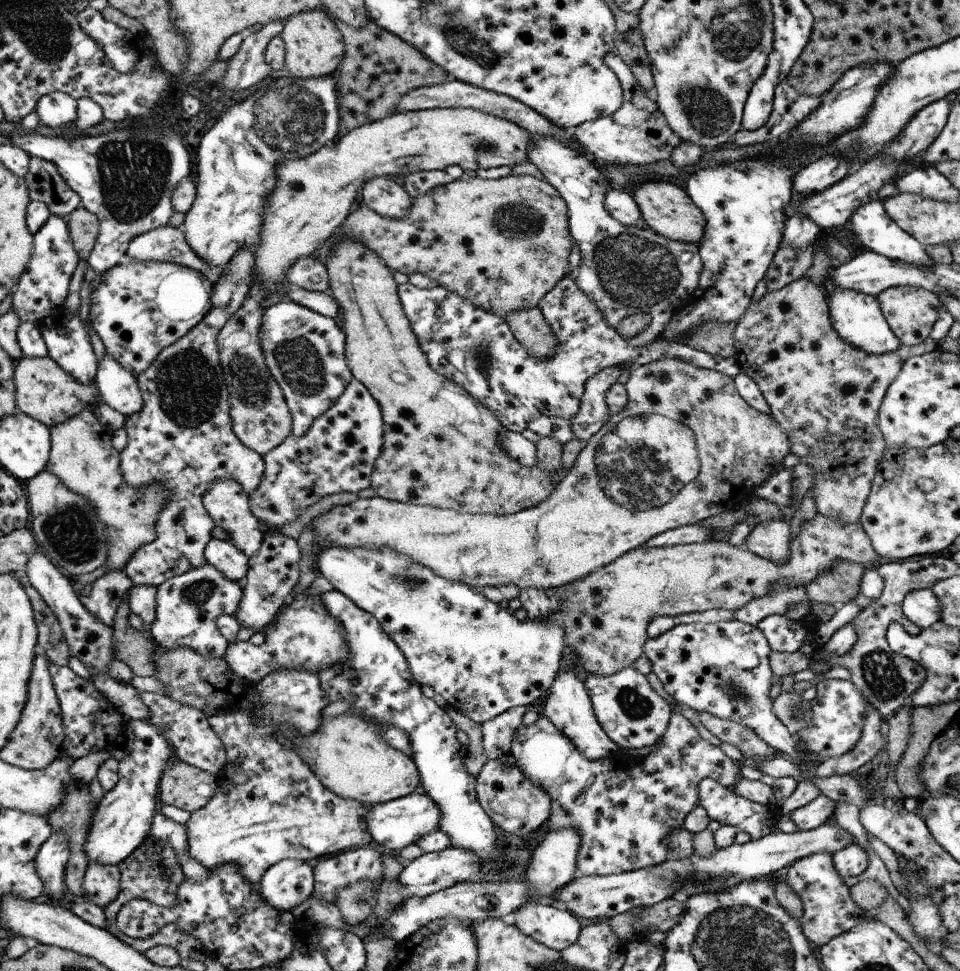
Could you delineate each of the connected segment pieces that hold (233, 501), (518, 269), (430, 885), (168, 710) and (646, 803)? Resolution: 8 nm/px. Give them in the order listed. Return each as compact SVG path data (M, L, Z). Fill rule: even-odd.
M217 479L203 495L204 509L217 527L226 530L233 544L251 558L258 553L263 542L263 533L257 528L260 523L250 511L249 496L233 479Z
M509 175L500 179L482 179L478 176L470 180L456 180L455 182L440 186L426 192L423 196L413 200L413 207L409 214L402 219L388 219L373 212L370 208L362 206L344 220L344 223L313 253L313 259L326 264L333 251L341 244L341 239L353 239L367 250L374 252L384 265L392 271L409 275L419 272L430 277L435 284L442 285L447 290L457 293L461 298L470 300L476 307L495 313L505 320L510 311L524 308L535 308L539 301L565 276L568 267L568 255L573 247L573 239L568 230L567 205L563 197L544 179L531 175Z
M449 847L441 852L423 853L415 860L404 864L403 872L398 876L401 892L406 899L417 897L424 899L433 893L438 893L459 883L471 879L479 879L484 867L481 866L479 859L464 849L454 849Z
M140 691L137 696L150 710L151 718L148 720L166 732L166 736L173 746L174 756L178 757L179 761L214 776L221 773L226 763L225 745L210 727L208 717L197 708L189 704L178 703L167 695L160 696L157 693Z
M674 711L671 715L669 727L660 743L660 747L644 757L639 766L628 766L625 759L618 759L610 754L599 760L588 760L558 728L552 725L546 716L539 718L531 726L522 726L516 730L509 754L513 757L515 766L521 774L524 774L524 777L536 787L542 788L543 792L548 794L551 803L550 817L542 830L543 833L577 828L581 840L575 868L579 876L618 875L664 863L668 857L671 833L682 829L686 816L696 806L699 806L698 784L704 778L712 778L722 787L733 789L741 778L744 767L757 769L764 775L774 777L776 781L782 781L788 777L794 778L797 783L810 780L820 789L821 794L829 797L834 804L844 802L861 809L875 801L872 791L870 788L867 789L866 784L862 784L860 777L846 774L810 778L804 774L805 770L802 765L796 764L783 754L766 760L758 757L743 757L739 761L731 760L719 746L703 740L696 728L678 711Z

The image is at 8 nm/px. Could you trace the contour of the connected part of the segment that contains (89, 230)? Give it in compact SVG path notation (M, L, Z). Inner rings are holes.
M80 207L70 214L72 241L75 242L76 252L80 254L80 259L88 259L92 250L97 245L99 236L99 221L95 215Z

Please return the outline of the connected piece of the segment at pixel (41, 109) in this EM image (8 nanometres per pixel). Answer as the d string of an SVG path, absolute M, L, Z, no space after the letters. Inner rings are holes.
M57 91L45 95L34 109L40 125L46 128L62 128L77 120L78 102L67 93Z

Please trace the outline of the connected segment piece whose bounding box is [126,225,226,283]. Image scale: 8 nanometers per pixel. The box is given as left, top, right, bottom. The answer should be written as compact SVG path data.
M164 226L146 232L127 249L127 258L144 263L172 263L183 265L203 273L218 283L225 272L224 267L210 265L197 256L191 248L182 228Z

